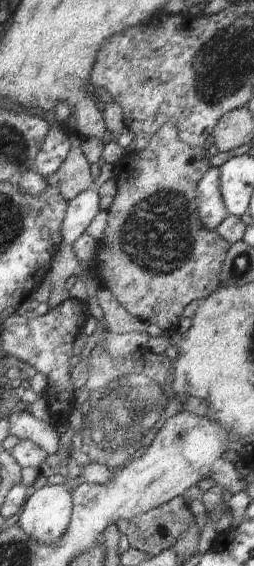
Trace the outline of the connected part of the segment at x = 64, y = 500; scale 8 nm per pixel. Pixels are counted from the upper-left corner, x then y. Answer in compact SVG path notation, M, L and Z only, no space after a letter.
M50 484L28 497L17 522L41 544L57 544L70 525L73 512L72 486Z

